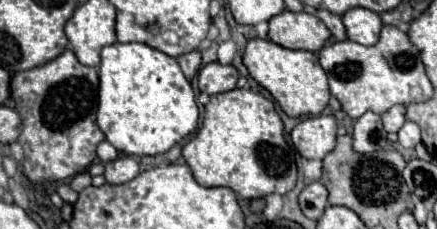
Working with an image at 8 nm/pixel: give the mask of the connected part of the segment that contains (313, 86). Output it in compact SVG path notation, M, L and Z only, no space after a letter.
M253 38L247 42L247 50L243 54L243 64L247 66L251 78L259 82L271 96L279 102L279 106L291 116L317 116L329 104L329 84L327 74L319 64L317 54L305 50L289 50L271 40Z

